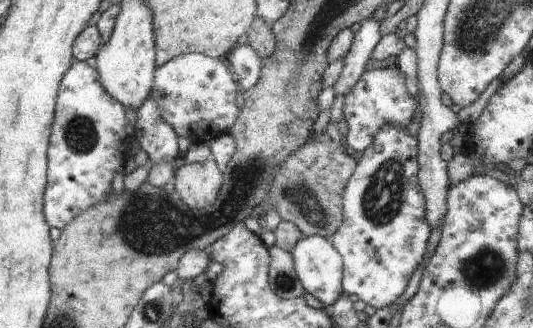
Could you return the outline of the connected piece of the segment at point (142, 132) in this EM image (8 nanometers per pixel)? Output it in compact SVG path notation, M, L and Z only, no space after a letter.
M150 95L146 104L137 111L136 136L155 165L172 164L183 154L178 144L178 131L164 120L156 98Z

